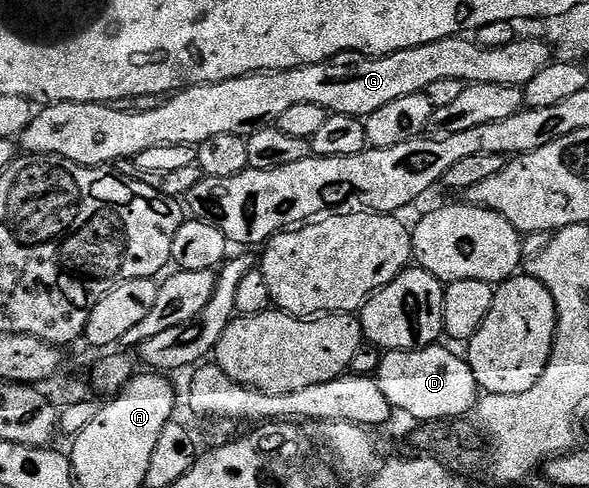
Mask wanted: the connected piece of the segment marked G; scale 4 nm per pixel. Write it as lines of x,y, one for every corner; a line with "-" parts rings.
457,35
455,37
447,37
441,41
431,41
425,45
419,45
413,49
403,49
397,53
390,53
387,57
374,57
371,55
365,55
363,53
342,53
339,57
331,57
329,61
323,61
322,63
314,63
313,65
303,65
297,69
273,69
271,71
265,71
262,73
248,73
245,77
232,77
229,81
219,81
213,85
192,85
189,89
179,90
167,98
163,103
156,107
152,111
142,111
141,113
128,113
126,110
120,110
117,107
113,107
108,103
93,103
90,105
80,105
77,101
62,101
59,103
48,103
43,106
44,109
33,116
32,121
26,127
26,131
20,134
18,141
22,146
24,144
23,152
31,155
34,153
49,153
55,157
65,157
70,159
74,163
79,165
98,165
101,167
111,166
111,161
120,161
123,157
128,159
135,159
139,153
146,151
146,147
158,147
159,145
191,145
198,147
206,139
214,139
214,135
238,135
244,137
245,135
251,135
258,129
266,129
275,126
279,122
280,117
288,110
289,107
295,107
297,103
314,103
318,107
327,109
329,114
341,113
342,115
350,115
351,117
365,118
371,115
374,111
378,111
378,107
386,107
386,103
394,103
394,99
402,99
402,95
414,95
415,93
422,93
428,90
430,83
434,83
438,79
458,79
465,83
471,83
477,85
478,83
498,83
499,85
518,85
526,86
530,83
530,79
534,79
534,75
538,75
538,71
542,71
553,60
553,50
547,41
525,41
515,39
510,42
508,46
494,47
493,49
487,49
486,47
477,44
475,40
463,41
463,36

